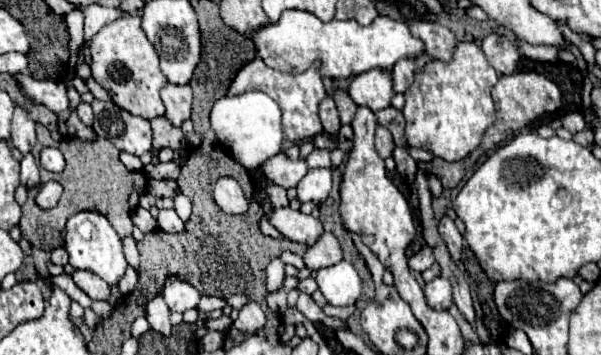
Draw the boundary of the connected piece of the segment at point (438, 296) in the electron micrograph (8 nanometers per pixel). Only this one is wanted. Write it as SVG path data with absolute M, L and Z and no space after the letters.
M439 276L439 278L435 278L433 282L429 282L429 284L425 286L425 298L427 298L429 306L435 308L435 310L449 310L449 306L453 304L449 280Z

